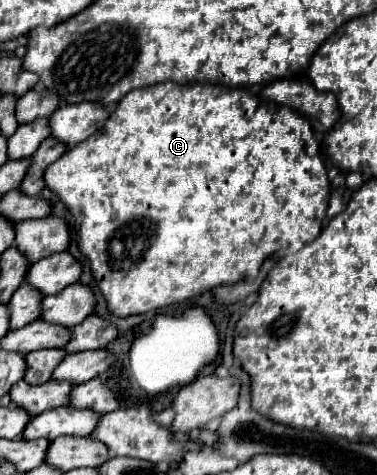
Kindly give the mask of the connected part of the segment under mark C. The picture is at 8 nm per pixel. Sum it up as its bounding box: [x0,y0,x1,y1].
[44,83,330,317]

